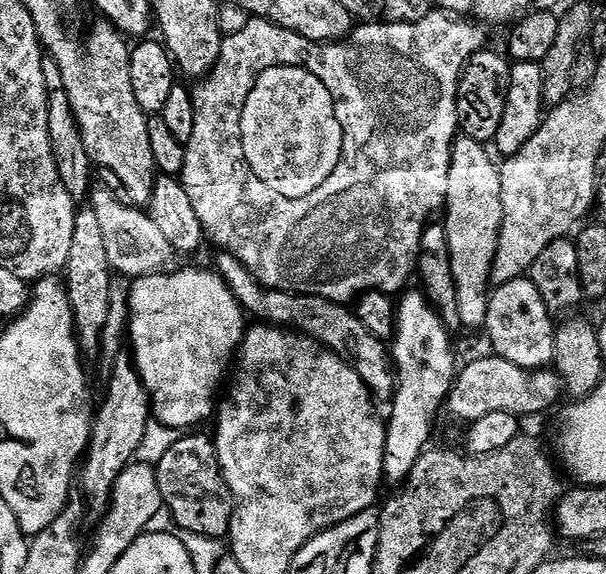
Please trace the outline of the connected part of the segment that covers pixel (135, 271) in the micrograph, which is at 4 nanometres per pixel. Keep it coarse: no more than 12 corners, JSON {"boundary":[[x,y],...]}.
{"boundary":[[96,184],[106,260],[128,280],[167,271],[170,240],[148,218]]}

